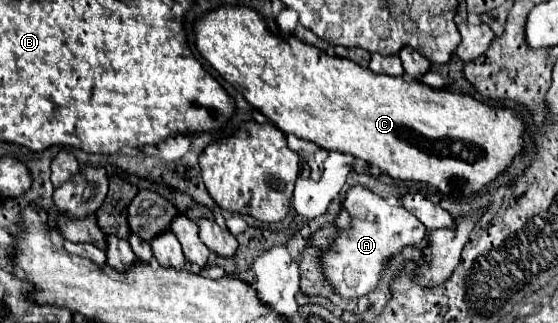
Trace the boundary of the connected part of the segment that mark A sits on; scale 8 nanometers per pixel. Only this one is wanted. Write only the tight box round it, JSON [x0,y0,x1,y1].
[319,184,427,298]

